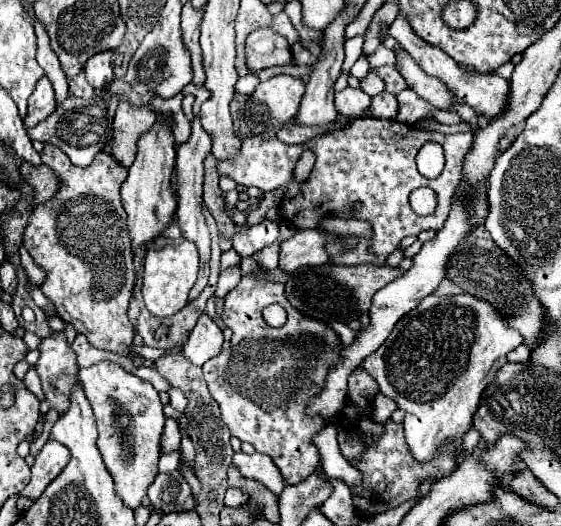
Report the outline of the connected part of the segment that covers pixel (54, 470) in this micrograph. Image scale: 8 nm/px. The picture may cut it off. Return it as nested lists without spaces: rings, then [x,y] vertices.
[[[49,439],[37,455],[35,465],[31,467],[31,481],[21,491],[21,495],[27,499],[37,499],[45,491],[45,487],[63,471],[63,467],[69,463],[69,457],[71,453],[65,445]]]

